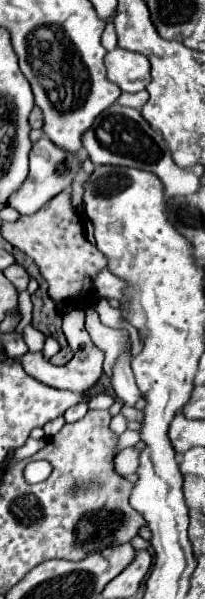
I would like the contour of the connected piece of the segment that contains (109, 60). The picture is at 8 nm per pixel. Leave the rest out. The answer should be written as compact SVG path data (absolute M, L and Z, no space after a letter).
M113 49L105 55L107 77L121 87L121 91L137 93L143 91L151 83L151 63L145 55Z

